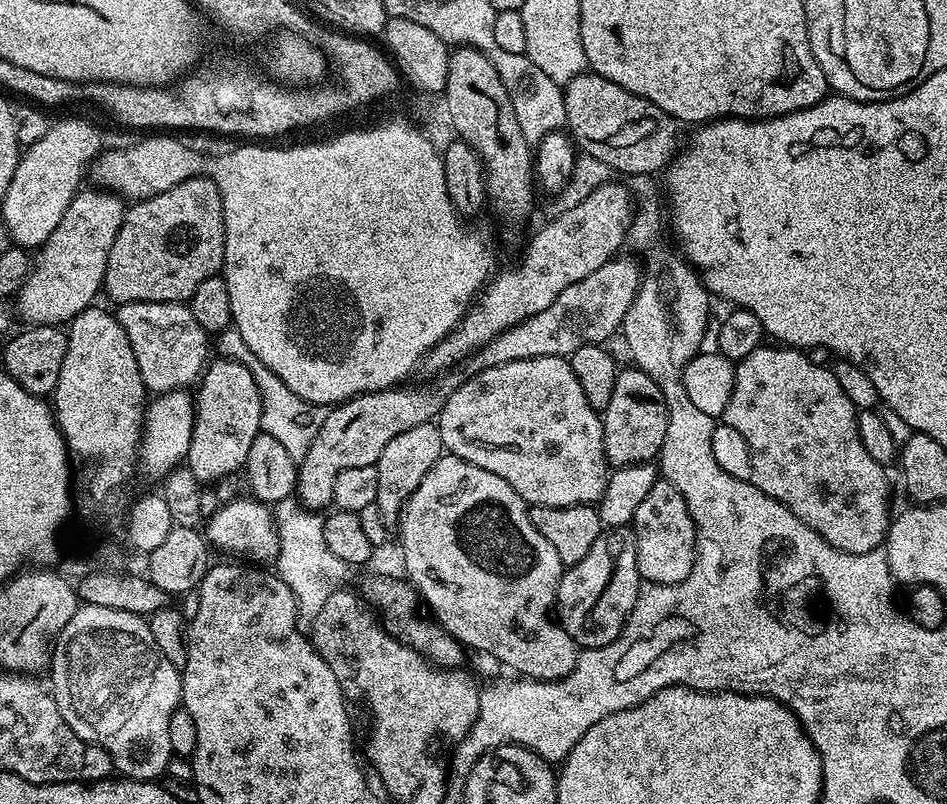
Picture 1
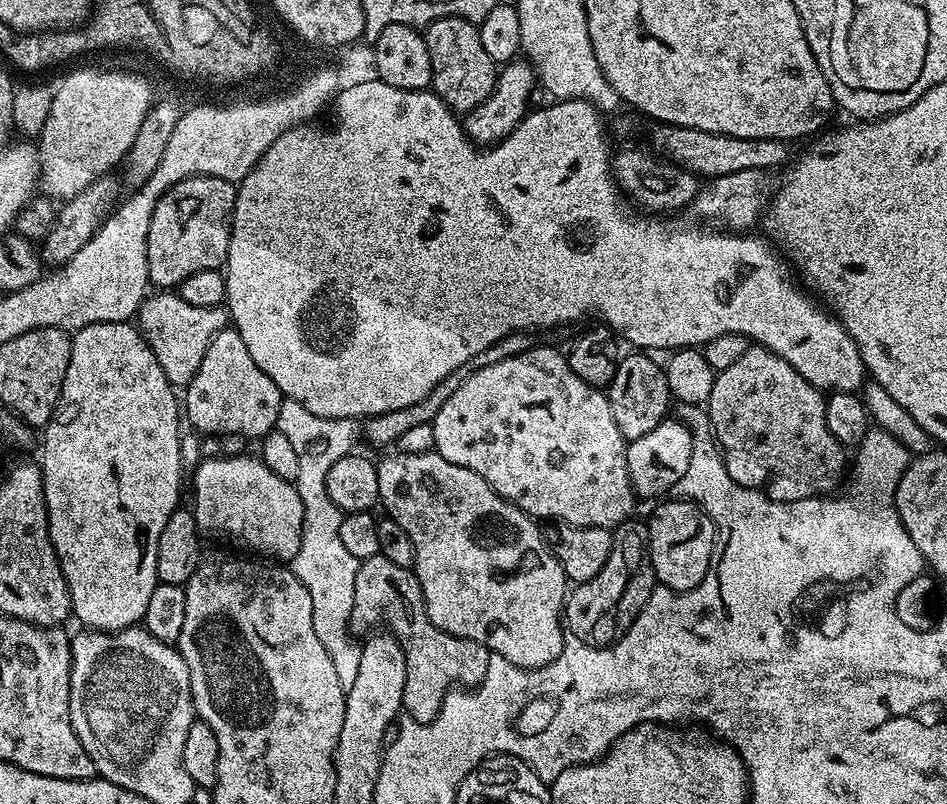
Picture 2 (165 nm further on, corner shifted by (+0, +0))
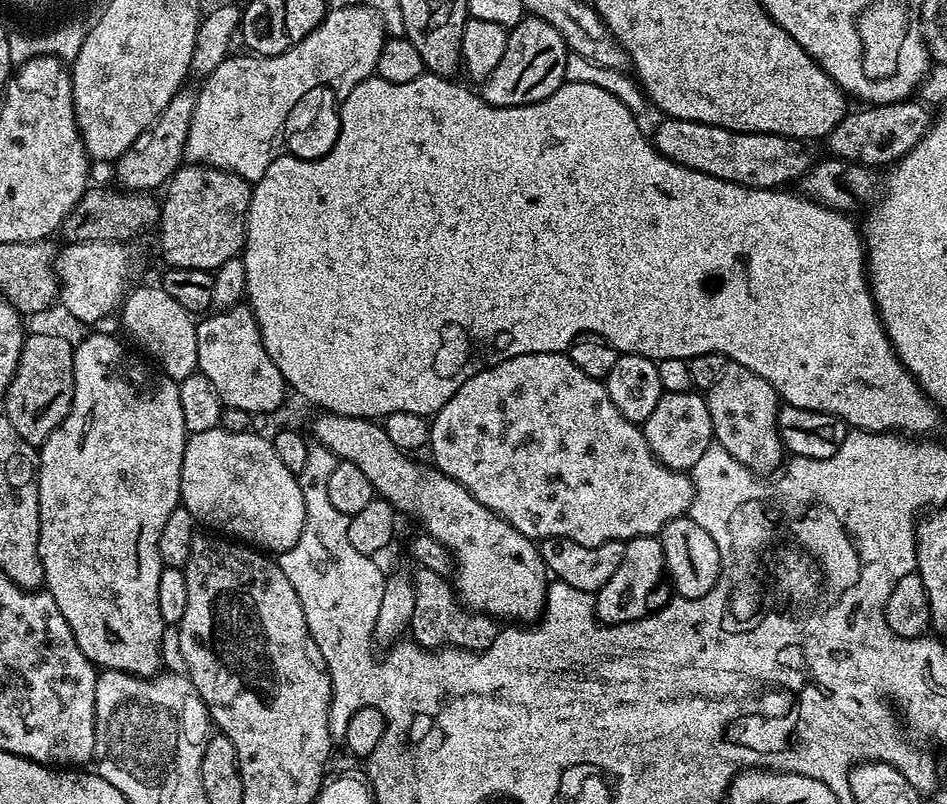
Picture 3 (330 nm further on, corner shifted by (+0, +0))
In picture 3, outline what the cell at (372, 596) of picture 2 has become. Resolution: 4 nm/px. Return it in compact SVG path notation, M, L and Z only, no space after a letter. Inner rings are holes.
M417 567L412 576L412 585L416 591L414 614L410 625L411 639L421 648L464 648L468 652L481 652L494 642L501 625L485 612L473 612L460 603L453 585L434 570Z

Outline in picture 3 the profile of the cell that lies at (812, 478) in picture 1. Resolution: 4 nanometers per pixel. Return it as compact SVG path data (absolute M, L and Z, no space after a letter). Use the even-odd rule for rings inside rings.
M729 362L722 378L706 393L706 399L715 443L721 444L730 458L738 458L742 466L757 474L775 473L785 463L786 449L776 422L778 397L766 378Z

